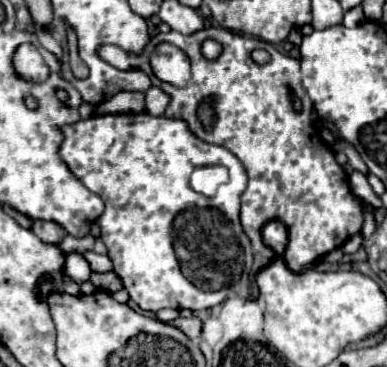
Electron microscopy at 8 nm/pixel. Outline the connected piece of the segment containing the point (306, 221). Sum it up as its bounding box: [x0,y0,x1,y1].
[99,26,363,272]

